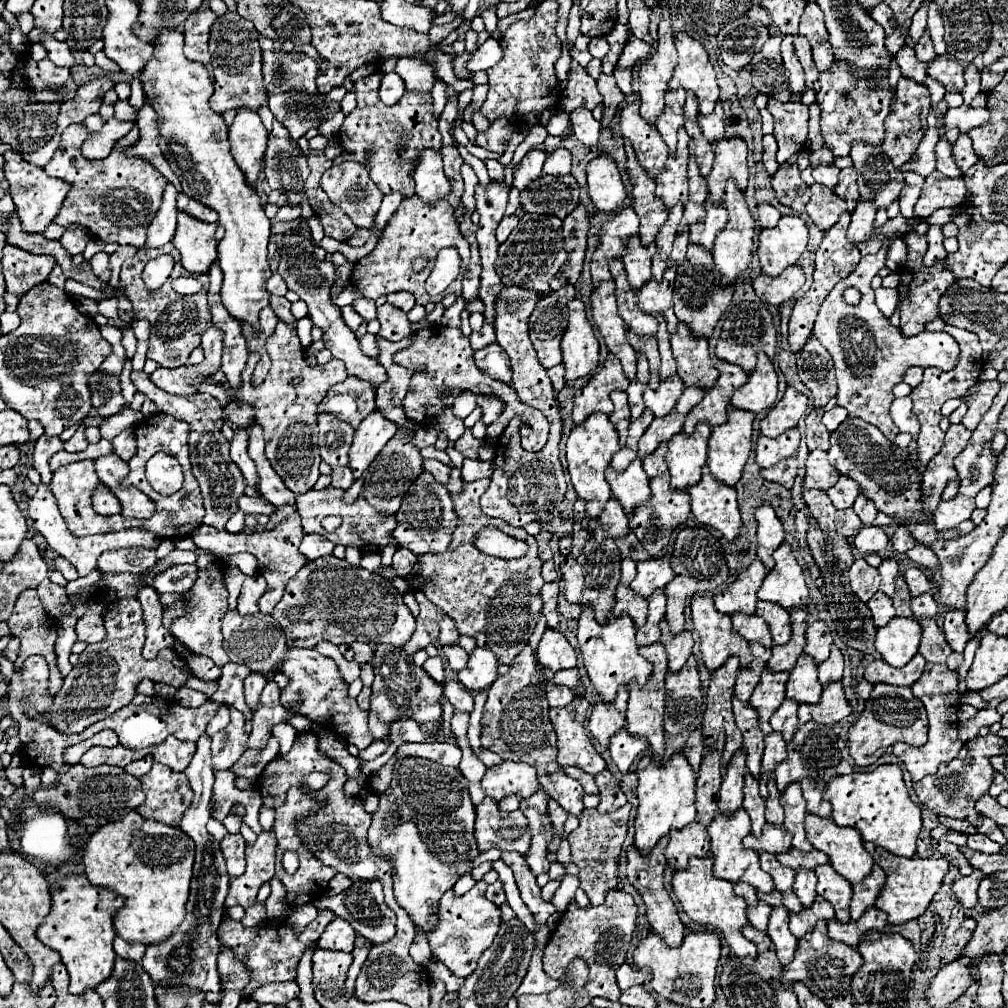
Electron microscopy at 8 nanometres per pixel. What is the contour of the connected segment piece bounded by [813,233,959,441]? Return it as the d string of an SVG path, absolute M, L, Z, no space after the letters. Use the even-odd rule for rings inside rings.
M897 233L897 235L877 235L877 237L881 237L883 247L877 251L877 255L875 253L865 255L855 267L855 271L851 271L847 279L843 279L833 287L833 291L827 295L827 299L819 309L813 335L833 357L837 385L839 385L837 405L845 407L849 411L849 417L861 417L867 423L873 423L889 441L895 441L899 429L889 417L889 405L893 401L891 393L893 385L903 381L903 373L911 365L939 367L943 371L953 369L959 359L959 345L949 333L921 331L917 337L905 337L901 329L893 327L891 321L877 309L877 305L873 303L873 289L869 283L877 275L877 271L885 267L889 245L903 235ZM845 287L857 287L863 293L859 305L855 307L845 305L845 301L841 299L841 291Z

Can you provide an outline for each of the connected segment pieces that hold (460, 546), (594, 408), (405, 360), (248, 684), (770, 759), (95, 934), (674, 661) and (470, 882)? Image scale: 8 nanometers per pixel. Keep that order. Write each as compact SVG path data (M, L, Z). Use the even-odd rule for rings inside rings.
M479 479L479 481L463 485L463 493L453 497L455 511L461 517L461 523L453 531L449 549L441 555L417 557L413 571L403 579L409 589L421 591L429 601L433 601L449 617L453 617L459 635L475 637L477 645L491 649L499 663L511 665L515 655L527 643L527 635L533 633L535 623L541 613L539 591L545 583L541 577L543 561L539 559L537 553L537 539L529 535L527 531L523 531L523 527L511 527L503 519L487 517L485 513L481 513L479 497L485 493L489 483L491 479ZM487 525L493 525L512 537L527 539L529 543L527 557L505 561L505 559L491 557L491 555L477 551L473 547L475 529L481 529Z
M609 355L603 367L589 379L585 387L581 387L575 393L575 407L573 407L573 421L575 425L581 425L591 413L611 413L613 403L609 399L609 393L615 389L627 389L629 379L625 377L621 363Z
M425 327L417 333L411 335L411 345L407 349L401 349L395 357L393 357L395 363L403 365L403 367L411 367L411 369L425 369L425 371L415 371L413 379L411 379L411 385L409 385L409 393L403 401L403 409L407 413L409 419L413 419L415 423L421 423L421 425L429 425L431 419L447 405L453 405L453 397L459 393L459 391L473 391L473 393L485 393L485 395L497 395L499 399L505 401L505 411L503 415L491 423L491 433L487 433L487 439L489 441L495 441L501 431L505 429L507 421L513 417L513 415L525 415L525 423L529 429L521 429L521 439L523 439L523 449L527 451L539 451L543 449L543 445L547 443L547 433L549 433L549 423L547 419L533 407L527 407L519 401L517 393L501 383L501 381L495 381L491 379L487 373L479 371L475 361L473 361L473 349L469 345L469 339L463 337L461 329L449 329L449 327Z
M251 673L245 679L245 697L247 697L247 705L251 707L251 711L257 709L257 701L261 697L261 689L265 687L267 679L261 673Z
M771 733L765 737L765 753L761 761L761 781L767 783L767 779L773 775L775 767L787 757L787 745L781 737L781 733Z
M67 875L51 885L51 899L51 913L37 929L37 937L43 941L43 945L61 955L61 961L71 977L69 991L73 995L81 995L87 989L95 989L99 983L107 981L113 973L117 957L113 951L113 915L125 905L125 897L91 885L85 875Z
M667 631L661 637L661 643L665 645L667 657L669 657L669 671L677 673L681 671L681 667L685 665L685 661L691 655L691 647L693 647L693 637L689 631L683 631L681 635L669 635Z
M467 873L467 875L463 875L463 877L455 883L453 891L455 891L457 895L463 895L463 893L467 893L473 885L475 885L475 879L473 879L473 875L471 875L471 873Z

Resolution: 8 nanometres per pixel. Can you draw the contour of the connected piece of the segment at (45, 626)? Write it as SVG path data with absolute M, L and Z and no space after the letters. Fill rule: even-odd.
M25 589L25 591L21 593L21 597L17 599L17 603L15 603L15 607L13 607L13 613L11 613L11 617L9 617L7 623L9 623L11 633L21 639L21 653L19 653L19 657L17 657L17 661L15 661L15 669L19 669L21 663L23 663L23 659L29 657L29 655L43 655L43 657L47 659L47 665L50 669L49 695L55 697L55 695L59 693L61 685L63 685L63 677L61 677L61 673L59 673L59 669L57 669L57 663L55 663L57 625L55 625L55 621L45 613L45 609L41 607L41 601L39 601L35 589Z

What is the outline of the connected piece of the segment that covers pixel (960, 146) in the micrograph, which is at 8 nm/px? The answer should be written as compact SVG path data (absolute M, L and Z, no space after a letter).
M967 133L959 135L957 143L953 145L953 155L955 155L955 161L961 167L961 171L967 171L971 165L975 165L979 161L977 153L973 153L973 147L971 147L971 141L969 141Z

